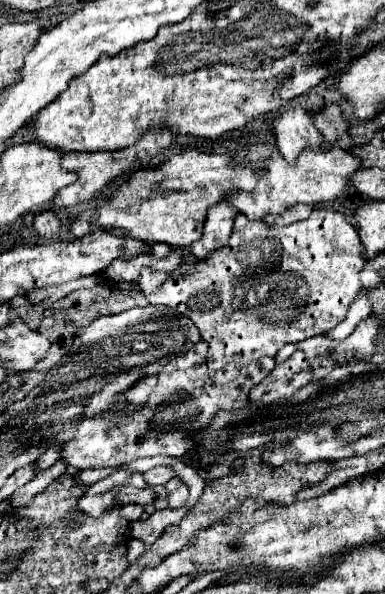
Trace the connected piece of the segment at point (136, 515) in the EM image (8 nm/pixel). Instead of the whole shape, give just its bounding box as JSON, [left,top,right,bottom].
[118,505,140,523]

